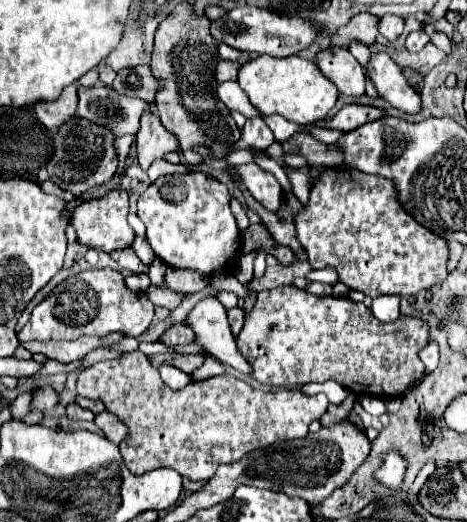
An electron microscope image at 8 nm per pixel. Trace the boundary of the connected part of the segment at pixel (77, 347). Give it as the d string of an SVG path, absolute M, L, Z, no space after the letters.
M110 334L106 338L82 336L74 342L26 342L24 348L30 352L42 352L50 360L68 364L68 362L84 358L88 352L96 348L110 348L112 344L118 344L120 340L122 340L122 334Z

